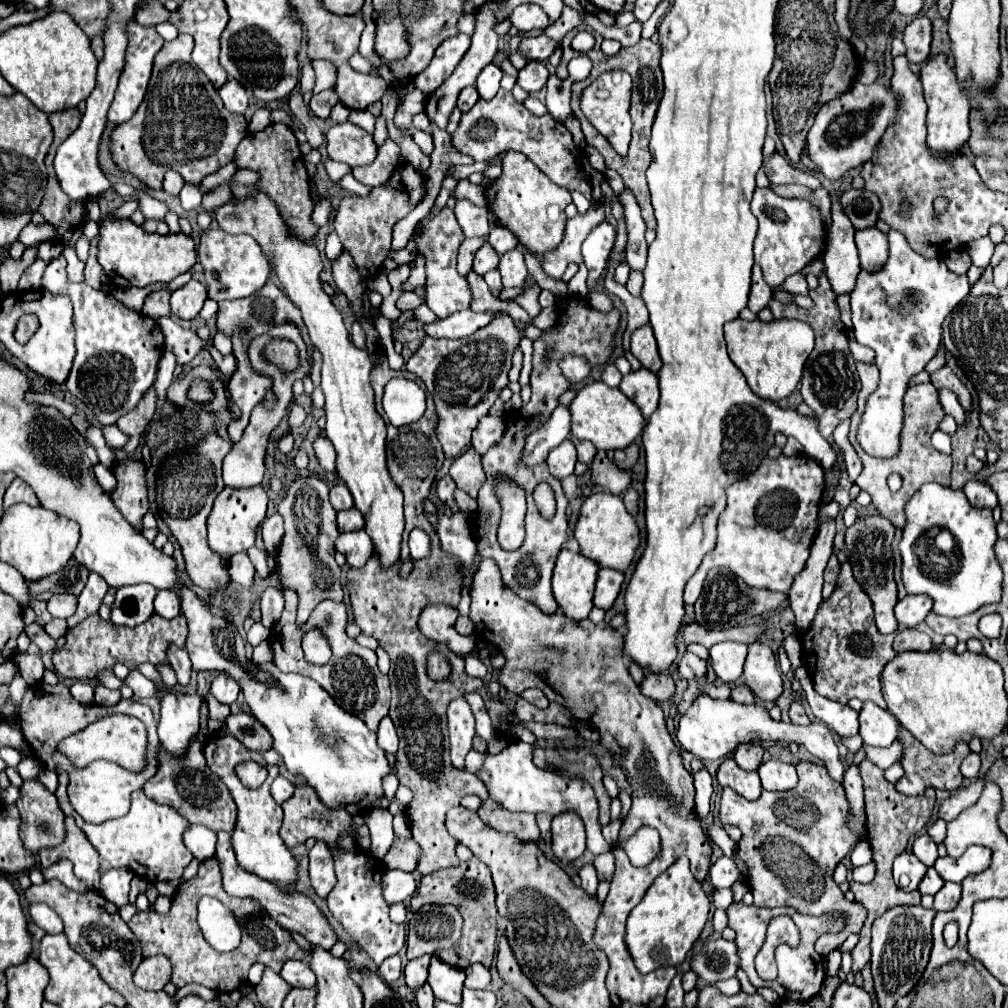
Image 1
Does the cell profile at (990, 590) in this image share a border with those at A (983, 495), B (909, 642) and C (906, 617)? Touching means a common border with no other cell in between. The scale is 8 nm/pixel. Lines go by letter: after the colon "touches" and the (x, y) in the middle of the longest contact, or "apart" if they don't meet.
A: touches (972, 505)
B: apart
C: touches (925, 595)

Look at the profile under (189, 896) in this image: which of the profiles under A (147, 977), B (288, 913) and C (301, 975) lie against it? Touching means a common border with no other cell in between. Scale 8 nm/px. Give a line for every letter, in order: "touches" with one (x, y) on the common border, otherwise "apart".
A: touches (168, 958)
B: touches (247, 898)
C: touches (290, 959)

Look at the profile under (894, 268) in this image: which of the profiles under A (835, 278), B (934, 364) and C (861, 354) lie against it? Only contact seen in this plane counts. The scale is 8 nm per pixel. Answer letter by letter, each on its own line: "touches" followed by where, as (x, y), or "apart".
A: touches (855, 282)
B: touches (932, 357)
C: touches (867, 347)

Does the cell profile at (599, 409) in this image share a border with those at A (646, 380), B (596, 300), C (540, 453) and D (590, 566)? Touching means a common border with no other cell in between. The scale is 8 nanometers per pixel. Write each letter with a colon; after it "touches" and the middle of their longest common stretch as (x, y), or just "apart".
A: touches (633, 403)
B: apart
C: touches (570, 421)
D: apart

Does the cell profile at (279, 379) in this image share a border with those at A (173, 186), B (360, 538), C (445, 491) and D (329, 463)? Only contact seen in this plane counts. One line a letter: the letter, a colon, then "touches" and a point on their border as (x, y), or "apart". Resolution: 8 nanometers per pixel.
A: apart
B: apart
C: apart
D: apart

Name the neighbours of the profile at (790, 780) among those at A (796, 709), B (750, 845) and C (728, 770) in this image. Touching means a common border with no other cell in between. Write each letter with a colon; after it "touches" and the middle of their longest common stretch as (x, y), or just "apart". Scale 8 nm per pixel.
A: apart
B: touches (788, 789)
C: touches (760, 780)

